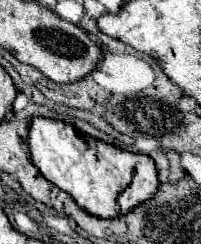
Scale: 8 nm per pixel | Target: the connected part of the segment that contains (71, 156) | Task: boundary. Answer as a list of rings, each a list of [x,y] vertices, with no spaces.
[[[35,117],[31,121],[29,151],[33,165],[41,175],[73,197],[85,213],[97,219],[115,219],[115,211],[119,215],[127,215],[159,193],[159,175],[149,157],[127,153],[91,137],[83,137],[71,125],[55,119]]]

